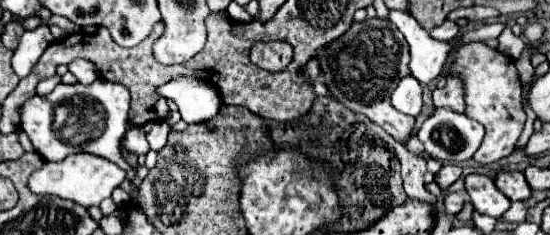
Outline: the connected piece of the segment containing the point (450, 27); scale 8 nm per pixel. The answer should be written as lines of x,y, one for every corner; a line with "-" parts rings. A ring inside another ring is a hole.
445,20
441,26
437,26
435,30
431,30
431,36
435,40
443,40
443,42
451,42
453,38
457,38
461,32
461,28
457,26
457,22
451,22
451,20

